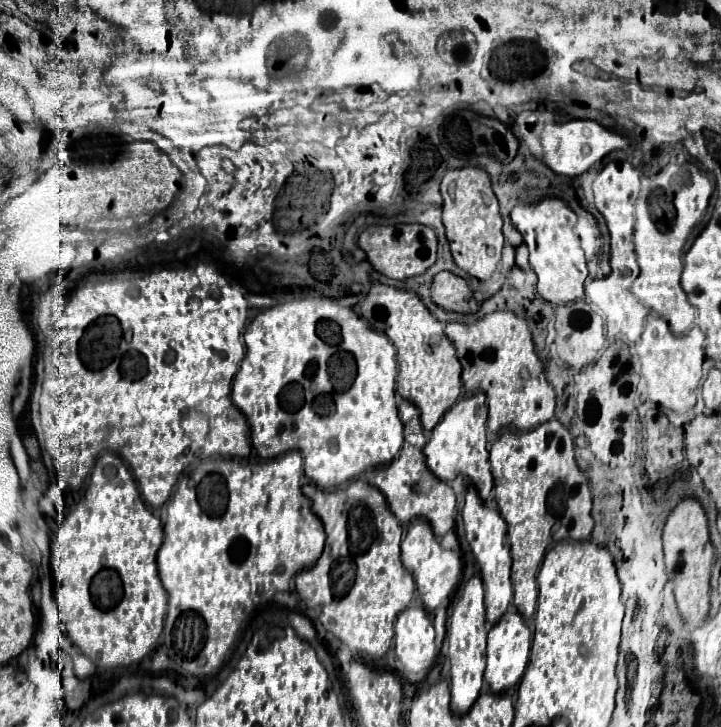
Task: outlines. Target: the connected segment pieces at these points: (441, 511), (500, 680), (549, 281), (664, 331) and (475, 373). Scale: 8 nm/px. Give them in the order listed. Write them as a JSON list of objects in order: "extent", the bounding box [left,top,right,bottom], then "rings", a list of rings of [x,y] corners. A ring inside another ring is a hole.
[{"extent":[363,401,455,535],"rings":[[[403,401],[399,405],[399,415],[403,421],[403,433],[405,441],[401,447],[401,453],[391,461],[391,465],[381,465],[375,469],[369,469],[363,477],[367,483],[375,485],[387,499],[391,511],[399,519],[401,525],[407,525],[411,519],[425,519],[433,527],[435,535],[445,535],[447,531],[453,529],[453,511],[455,511],[455,493],[453,489],[443,481],[439,481],[425,465],[425,455],[423,447],[427,443],[427,437],[421,427],[419,411],[413,403]]]},{"extent":[485,609,531,693],"rings":[[[507,609],[503,617],[489,629],[487,637],[487,669],[485,669],[485,681],[491,691],[505,693],[511,687],[517,685],[521,679],[525,665],[529,661],[529,649],[531,649],[531,629],[523,615],[515,609]]]},{"extent":[511,197,589,303],"rings":[[[543,197],[539,201],[521,201],[511,209],[511,221],[521,231],[529,247],[529,263],[537,273],[537,293],[551,303],[567,303],[583,297],[583,283],[589,275],[581,239],[575,235],[577,215],[559,197]]]},{"extent":[631,315,705,411],"rings":[[[655,315],[647,317],[643,335],[633,345],[631,353],[641,363],[641,373],[647,379],[649,399],[653,403],[675,409],[675,411],[685,411],[687,407],[695,405],[695,389],[701,381],[701,375],[703,375],[701,367],[705,361],[703,341],[705,337],[697,325],[693,325],[693,329],[689,329],[689,333],[685,333],[683,337],[675,337],[675,333],[671,333],[663,317],[655,317]]]},{"extent":[447,311,555,431],"rings":[[[495,311],[475,323],[447,323],[447,337],[457,349],[463,373],[461,381],[467,393],[483,391],[489,407],[489,429],[529,431],[549,421],[555,413],[555,393],[545,379],[545,371],[535,351],[527,321],[513,311]]]}]

